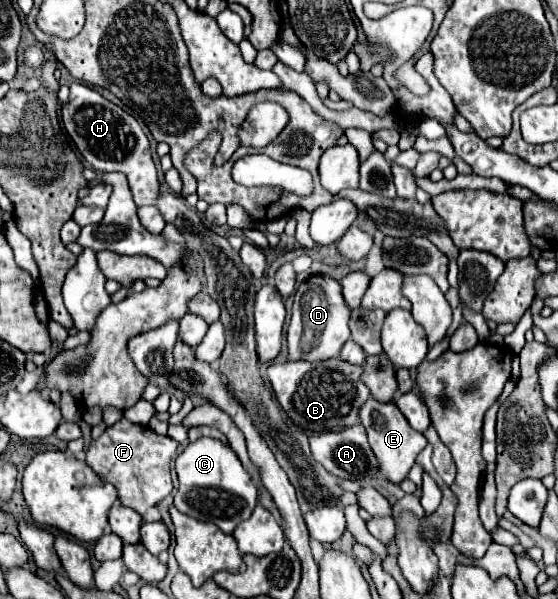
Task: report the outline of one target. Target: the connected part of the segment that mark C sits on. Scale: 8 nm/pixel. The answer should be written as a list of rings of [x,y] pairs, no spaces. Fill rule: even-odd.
[[[199,437],[175,459],[175,471],[179,477],[175,507],[179,507],[179,511],[199,521],[211,521],[225,533],[233,533],[241,521],[251,517],[257,501],[257,487],[229,445],[211,437]]]

